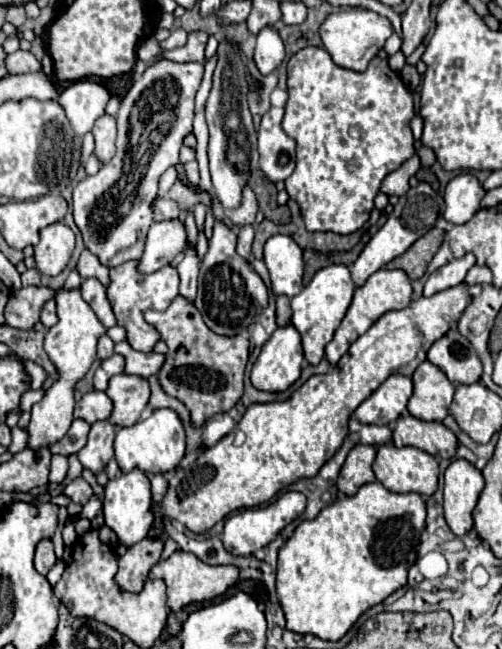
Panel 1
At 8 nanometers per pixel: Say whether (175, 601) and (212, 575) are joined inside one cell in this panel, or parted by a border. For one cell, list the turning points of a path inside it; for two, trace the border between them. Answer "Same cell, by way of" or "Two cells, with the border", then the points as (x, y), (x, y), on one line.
Same cell, by way of (196, 591)

